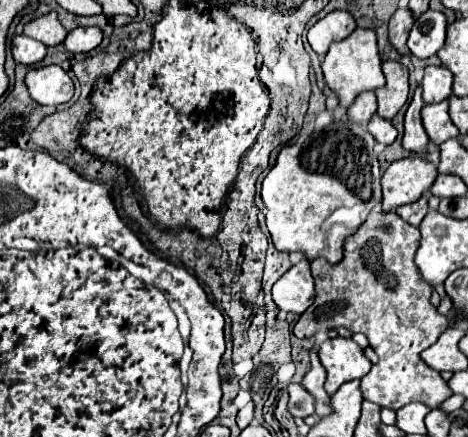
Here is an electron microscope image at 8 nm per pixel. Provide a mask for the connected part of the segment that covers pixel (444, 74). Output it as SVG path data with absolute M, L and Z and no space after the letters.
M440 65L440 67L426 67L424 79L422 79L422 97L424 103L440 103L452 95L452 73Z

